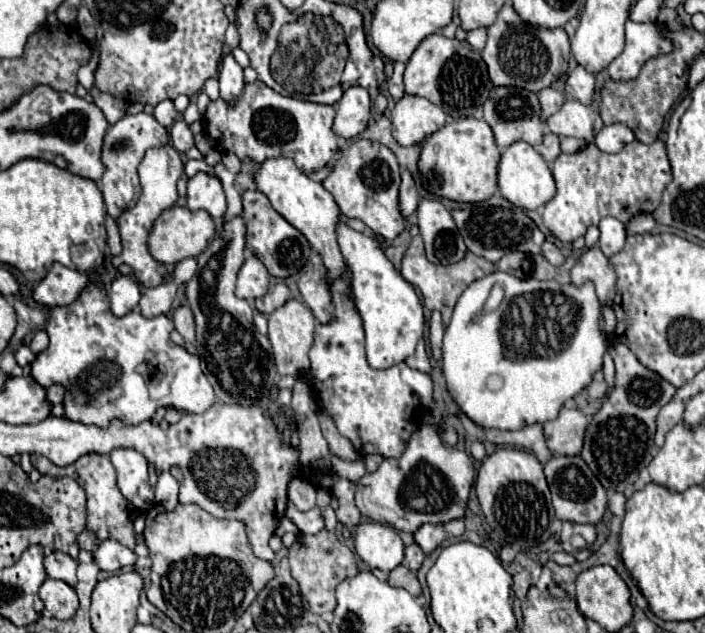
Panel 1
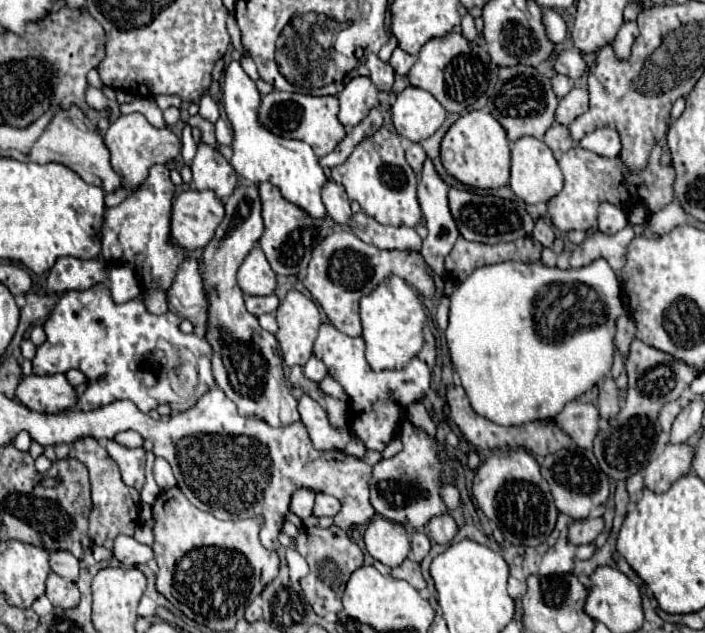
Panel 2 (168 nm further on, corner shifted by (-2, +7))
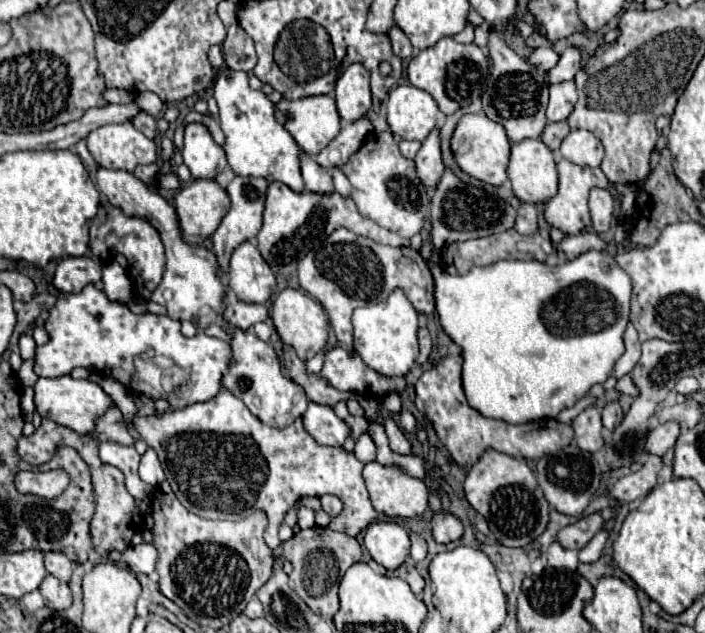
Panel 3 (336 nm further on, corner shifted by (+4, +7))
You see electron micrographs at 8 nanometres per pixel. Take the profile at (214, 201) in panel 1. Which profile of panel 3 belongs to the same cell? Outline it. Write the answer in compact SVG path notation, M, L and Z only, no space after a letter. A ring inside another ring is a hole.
M187 124L183 162L191 170L193 180L215 180L215 176L227 166L223 148L215 144L203 124Z

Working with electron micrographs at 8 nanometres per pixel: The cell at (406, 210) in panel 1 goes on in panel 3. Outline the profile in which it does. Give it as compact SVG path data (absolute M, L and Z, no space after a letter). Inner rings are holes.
M401 140L401 142L399 142L401 154L403 154L405 158L409 158L409 160L415 158L415 154L417 154L419 148L421 148L421 142L409 142L409 140Z

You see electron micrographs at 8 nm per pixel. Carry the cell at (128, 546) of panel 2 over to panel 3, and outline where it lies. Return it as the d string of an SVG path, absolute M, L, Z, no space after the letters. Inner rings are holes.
M143 542L135 548L127 548L123 554L121 554L121 560L135 572L143 572L143 574L151 574L155 570L155 562L157 562L157 550Z

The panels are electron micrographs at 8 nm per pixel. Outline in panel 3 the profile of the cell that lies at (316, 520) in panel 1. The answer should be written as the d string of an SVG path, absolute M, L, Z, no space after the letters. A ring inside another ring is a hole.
M325 494L325 496L321 496L319 500L321 500L321 508L323 508L331 518L335 518L335 516L341 512L341 508L343 508L343 504L341 504L341 500L339 500L337 496Z

